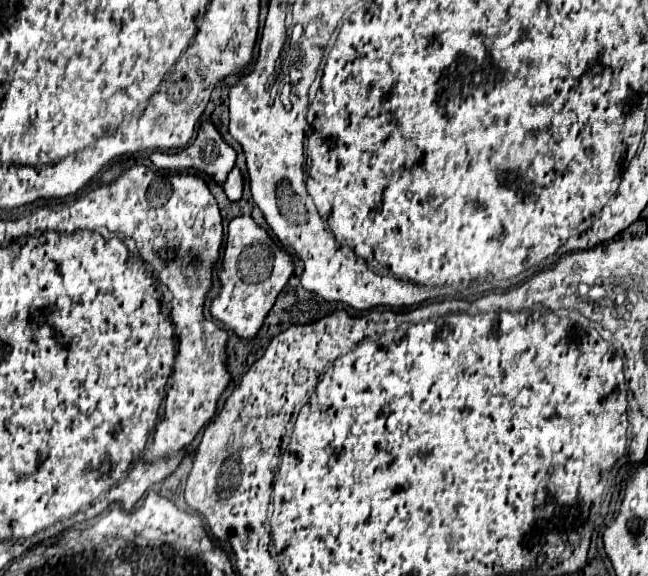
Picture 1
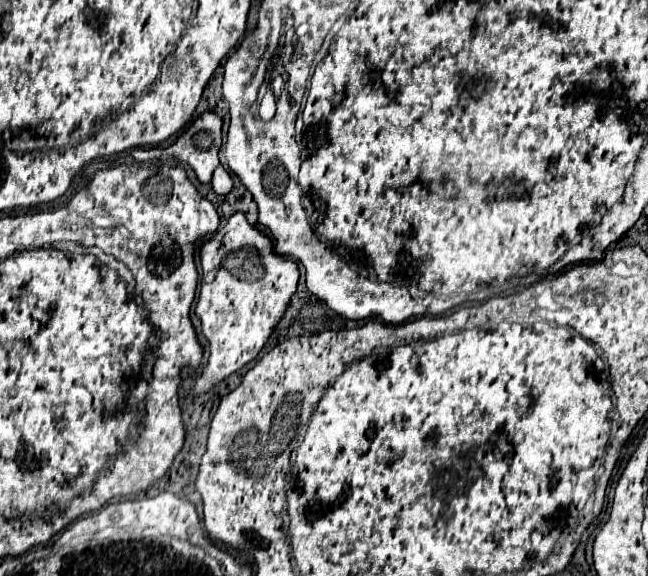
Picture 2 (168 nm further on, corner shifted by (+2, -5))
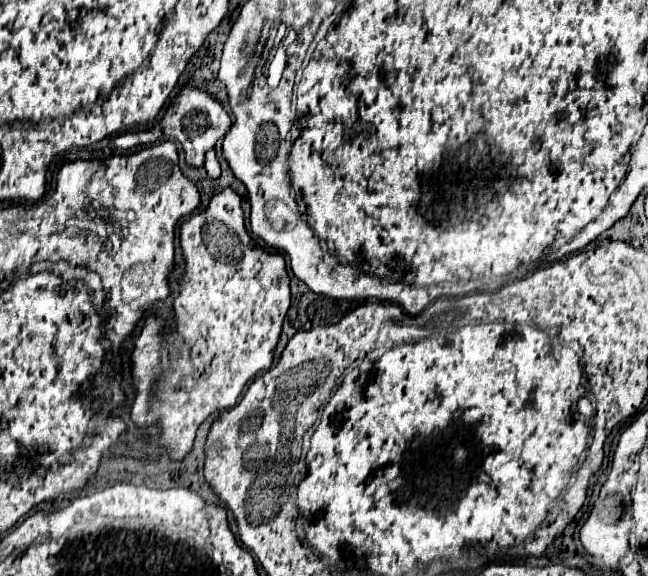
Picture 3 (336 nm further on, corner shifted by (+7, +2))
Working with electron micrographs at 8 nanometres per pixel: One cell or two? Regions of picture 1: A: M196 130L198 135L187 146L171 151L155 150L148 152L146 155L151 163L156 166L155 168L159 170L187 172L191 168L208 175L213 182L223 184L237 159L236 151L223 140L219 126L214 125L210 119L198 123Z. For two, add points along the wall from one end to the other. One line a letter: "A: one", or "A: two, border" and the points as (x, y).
A: one

